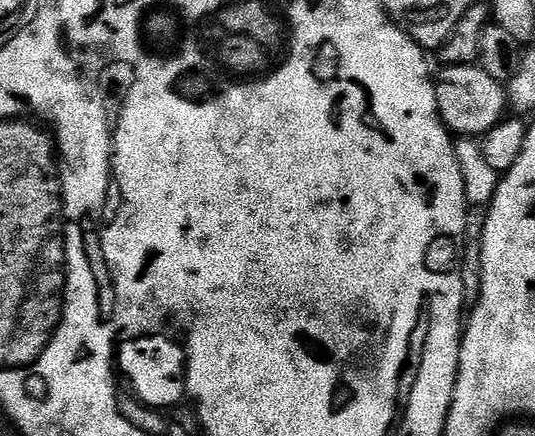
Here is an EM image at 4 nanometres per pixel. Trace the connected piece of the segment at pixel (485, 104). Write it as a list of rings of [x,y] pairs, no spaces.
[[[478,63],[453,64],[444,67],[442,70],[444,72],[440,76],[438,73],[435,80],[435,93],[437,94],[437,110],[439,116],[443,119],[443,125],[448,132],[459,138],[482,138],[486,136],[489,130],[493,130],[499,125],[508,111],[506,87],[500,81],[489,78],[487,71],[480,68]]]

